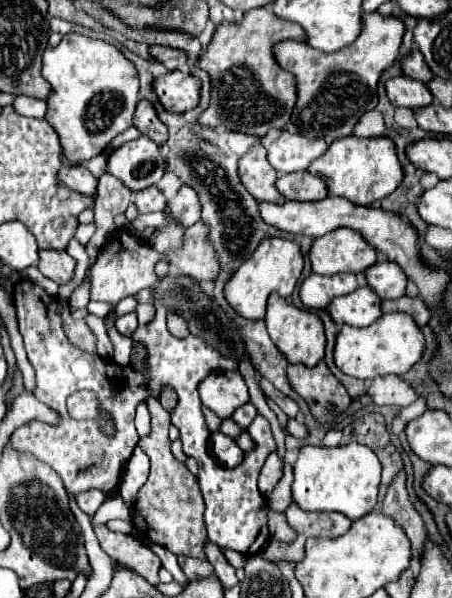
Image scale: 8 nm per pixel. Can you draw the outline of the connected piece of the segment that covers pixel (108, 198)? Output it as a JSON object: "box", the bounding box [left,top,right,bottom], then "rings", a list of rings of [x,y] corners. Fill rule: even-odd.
{"box":[86,173,132,261],"rings":[[[104,173],[100,177],[98,197],[96,197],[96,205],[94,205],[94,213],[96,213],[94,223],[98,229],[86,247],[92,261],[96,261],[98,247],[102,247],[106,237],[110,235],[110,231],[116,229],[114,217],[126,211],[126,207],[130,205],[130,199],[132,199],[132,193],[126,191],[126,187],[118,179],[112,179],[112,175],[108,175],[108,173]]]}

